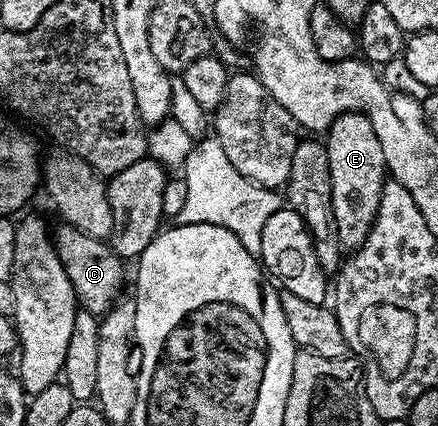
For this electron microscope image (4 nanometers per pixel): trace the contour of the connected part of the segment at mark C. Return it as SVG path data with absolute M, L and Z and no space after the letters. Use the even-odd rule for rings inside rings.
M62 222L59 225L54 232L55 252L64 266L64 272L68 274L68 280L72 282L74 297L78 299L81 311L90 312L93 316L101 318L110 308L113 308L115 302L123 295L122 267L124 267L124 262L120 256L111 251L107 241L94 239L71 224Z

